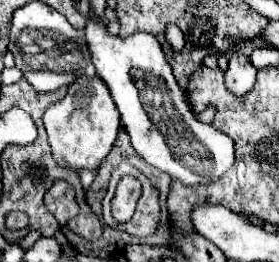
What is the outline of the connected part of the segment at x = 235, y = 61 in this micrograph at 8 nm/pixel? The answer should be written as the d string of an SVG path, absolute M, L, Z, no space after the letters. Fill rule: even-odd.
M240 49L230 53L230 67L226 71L226 85L234 95L246 95L256 81L256 67Z

